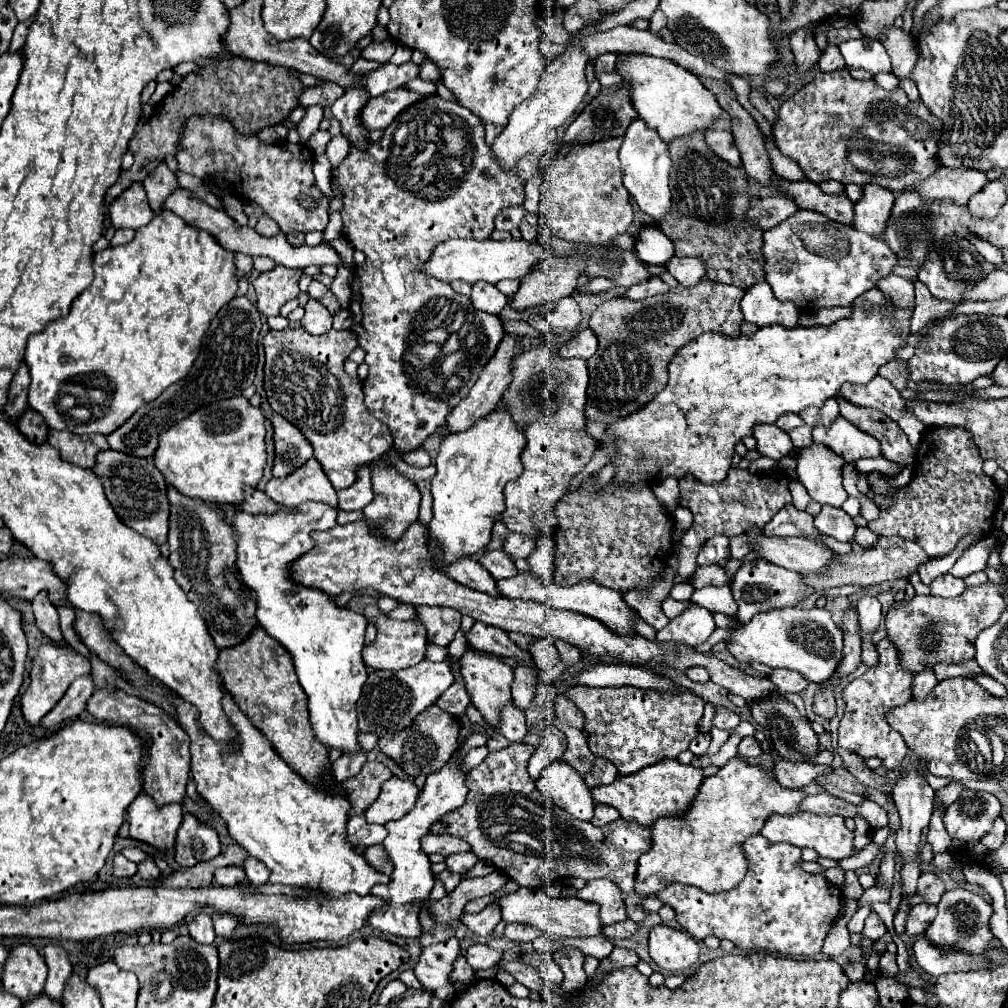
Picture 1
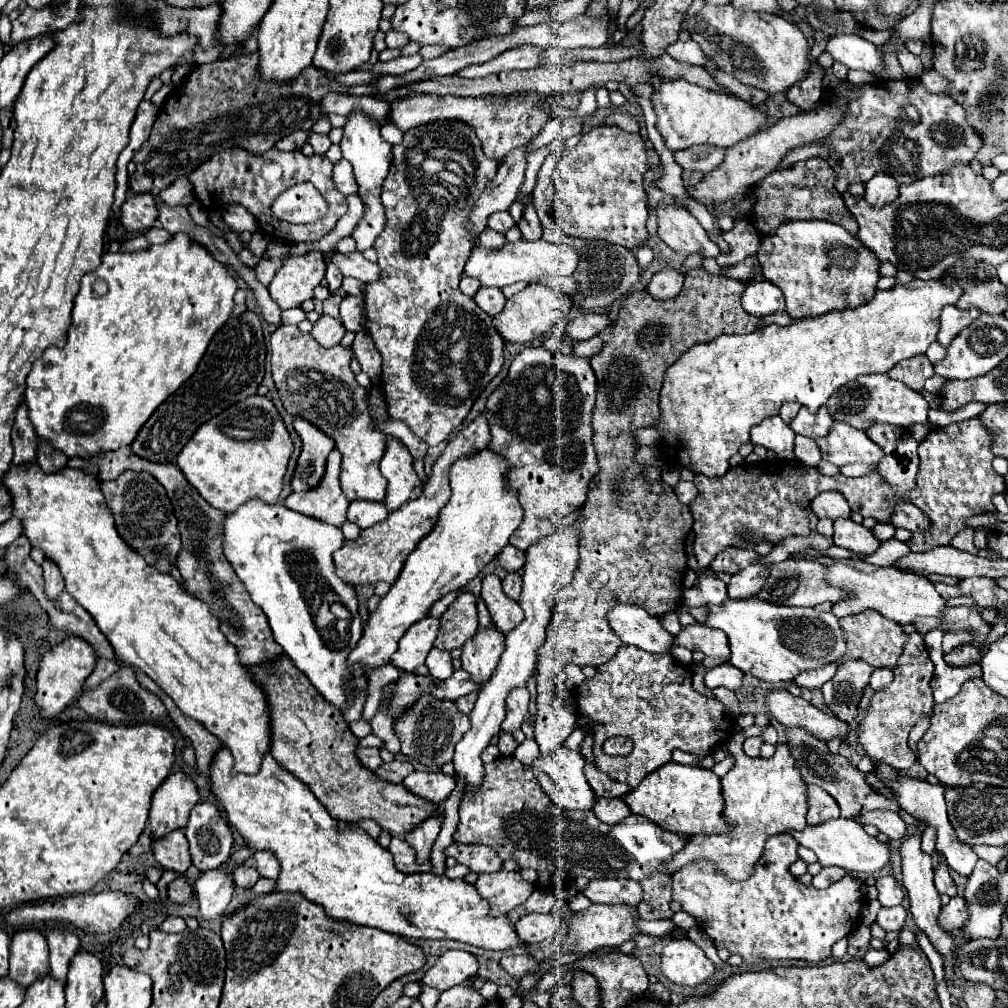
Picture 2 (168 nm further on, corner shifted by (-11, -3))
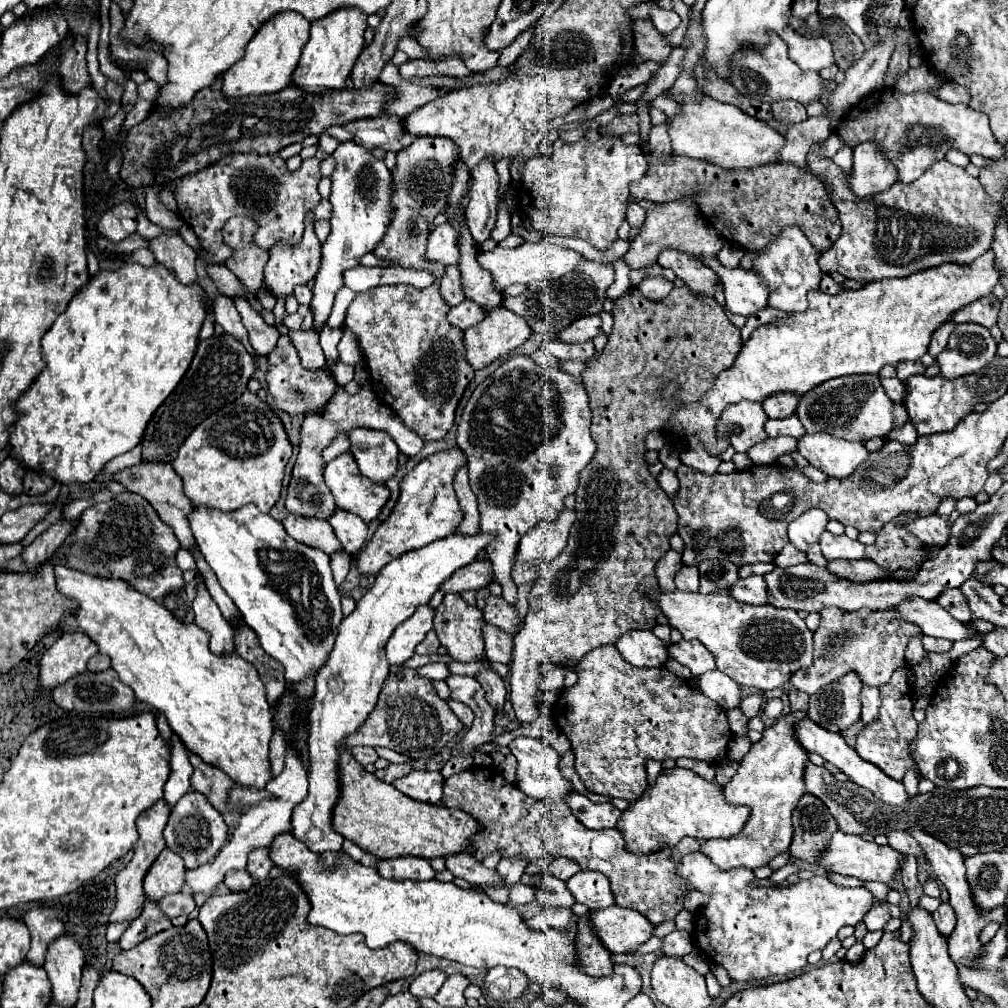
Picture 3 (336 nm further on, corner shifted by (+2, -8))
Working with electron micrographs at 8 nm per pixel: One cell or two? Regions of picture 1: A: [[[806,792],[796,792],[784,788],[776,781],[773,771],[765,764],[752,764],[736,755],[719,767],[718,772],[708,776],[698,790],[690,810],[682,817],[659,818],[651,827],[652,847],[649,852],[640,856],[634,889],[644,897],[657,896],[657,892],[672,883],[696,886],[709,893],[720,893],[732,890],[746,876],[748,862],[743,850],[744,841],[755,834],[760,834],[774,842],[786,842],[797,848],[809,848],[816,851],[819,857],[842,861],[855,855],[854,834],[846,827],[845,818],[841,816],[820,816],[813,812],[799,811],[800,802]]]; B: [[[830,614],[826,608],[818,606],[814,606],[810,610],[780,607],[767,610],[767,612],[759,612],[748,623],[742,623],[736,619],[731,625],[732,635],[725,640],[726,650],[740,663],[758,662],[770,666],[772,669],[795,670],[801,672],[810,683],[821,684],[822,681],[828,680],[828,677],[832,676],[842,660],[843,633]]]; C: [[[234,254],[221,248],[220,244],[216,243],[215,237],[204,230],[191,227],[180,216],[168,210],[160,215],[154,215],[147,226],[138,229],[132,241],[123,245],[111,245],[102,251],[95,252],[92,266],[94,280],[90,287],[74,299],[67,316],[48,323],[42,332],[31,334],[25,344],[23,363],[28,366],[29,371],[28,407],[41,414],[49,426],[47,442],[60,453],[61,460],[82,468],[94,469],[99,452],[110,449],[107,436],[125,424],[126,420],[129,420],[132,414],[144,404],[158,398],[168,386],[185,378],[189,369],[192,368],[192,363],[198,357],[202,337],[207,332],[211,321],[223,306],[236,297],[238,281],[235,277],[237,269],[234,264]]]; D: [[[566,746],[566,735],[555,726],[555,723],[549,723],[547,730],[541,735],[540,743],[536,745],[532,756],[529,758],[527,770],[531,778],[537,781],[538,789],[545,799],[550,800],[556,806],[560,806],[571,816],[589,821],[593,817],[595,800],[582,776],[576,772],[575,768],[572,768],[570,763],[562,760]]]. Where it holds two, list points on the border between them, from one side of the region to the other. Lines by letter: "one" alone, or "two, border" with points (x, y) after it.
A: two, border (799, 811), (792, 814), (773, 813), (765, 821), (759, 833)
B: one
C: two, border (49, 429), (66, 430), (78, 435), (99, 433), (106, 437)
D: two, border (561, 760), (552, 759), (543, 768), (538, 780)

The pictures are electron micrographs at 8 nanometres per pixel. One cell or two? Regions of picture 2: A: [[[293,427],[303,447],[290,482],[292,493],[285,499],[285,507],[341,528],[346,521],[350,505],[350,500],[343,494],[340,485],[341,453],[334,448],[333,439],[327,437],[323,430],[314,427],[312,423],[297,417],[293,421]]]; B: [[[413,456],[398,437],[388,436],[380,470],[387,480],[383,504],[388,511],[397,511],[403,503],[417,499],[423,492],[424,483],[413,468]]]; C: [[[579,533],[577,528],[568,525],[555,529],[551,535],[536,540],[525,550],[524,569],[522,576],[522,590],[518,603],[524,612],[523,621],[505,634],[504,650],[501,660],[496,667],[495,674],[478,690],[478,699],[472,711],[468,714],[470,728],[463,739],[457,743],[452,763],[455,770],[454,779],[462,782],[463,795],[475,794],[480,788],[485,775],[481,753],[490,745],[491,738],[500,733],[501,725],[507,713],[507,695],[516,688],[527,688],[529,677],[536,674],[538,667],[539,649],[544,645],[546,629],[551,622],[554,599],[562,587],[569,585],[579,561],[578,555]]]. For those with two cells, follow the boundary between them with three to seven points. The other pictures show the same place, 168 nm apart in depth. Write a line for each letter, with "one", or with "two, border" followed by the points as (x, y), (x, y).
A: two, border (334, 448), (325, 460), (324, 472), (319, 481), (310, 489), (292, 491)
B: one
C: one

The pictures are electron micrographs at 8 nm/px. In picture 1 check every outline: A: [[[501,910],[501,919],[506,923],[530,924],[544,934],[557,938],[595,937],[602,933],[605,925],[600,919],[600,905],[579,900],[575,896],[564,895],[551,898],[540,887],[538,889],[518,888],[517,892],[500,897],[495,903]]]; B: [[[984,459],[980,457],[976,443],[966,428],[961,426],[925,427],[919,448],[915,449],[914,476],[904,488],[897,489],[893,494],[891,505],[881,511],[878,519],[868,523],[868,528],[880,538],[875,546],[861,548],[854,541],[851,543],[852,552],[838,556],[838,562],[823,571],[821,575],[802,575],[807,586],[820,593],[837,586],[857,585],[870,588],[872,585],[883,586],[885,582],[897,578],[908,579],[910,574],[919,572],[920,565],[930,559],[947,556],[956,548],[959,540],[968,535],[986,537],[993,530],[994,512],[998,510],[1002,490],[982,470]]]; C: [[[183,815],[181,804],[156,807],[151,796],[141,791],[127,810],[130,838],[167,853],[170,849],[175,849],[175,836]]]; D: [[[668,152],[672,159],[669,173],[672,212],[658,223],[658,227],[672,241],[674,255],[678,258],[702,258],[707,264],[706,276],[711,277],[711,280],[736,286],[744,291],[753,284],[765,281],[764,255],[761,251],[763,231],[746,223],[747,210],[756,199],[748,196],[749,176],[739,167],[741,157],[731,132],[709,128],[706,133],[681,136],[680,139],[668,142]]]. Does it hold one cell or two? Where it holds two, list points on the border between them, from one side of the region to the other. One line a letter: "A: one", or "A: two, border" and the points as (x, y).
A: one
B: two, border (880, 537), (898, 535), (901, 538), (910, 539), (917, 543), (930, 558)
C: one
D: two, border (705, 133), (704, 141), (707, 147), (730, 164), (738, 167)

